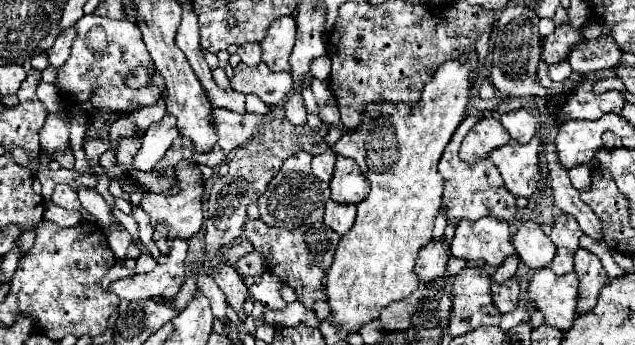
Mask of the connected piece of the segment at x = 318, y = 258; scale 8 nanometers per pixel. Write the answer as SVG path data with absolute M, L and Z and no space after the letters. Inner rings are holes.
M248 220L244 226L244 236L254 244L256 250L264 254L267 269L288 286L292 286L298 294L298 300L308 310L312 310L316 300L326 300L324 278L326 270L332 266L334 252L340 240L340 236L332 234L328 226L320 222L316 226L300 226L296 230L272 230L270 226L264 226L262 220Z

